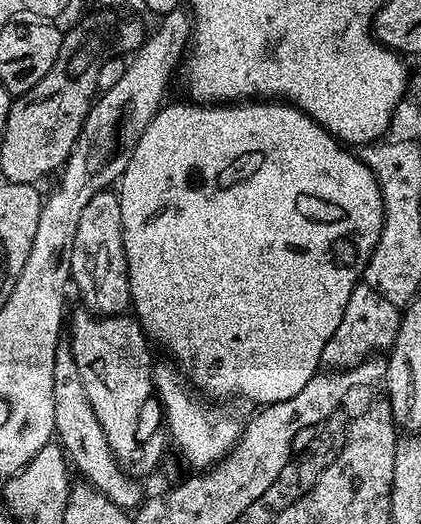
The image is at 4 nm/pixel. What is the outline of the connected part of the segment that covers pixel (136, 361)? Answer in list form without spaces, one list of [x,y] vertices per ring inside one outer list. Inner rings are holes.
[[[81,312],[69,318],[68,344],[83,379],[85,394],[122,472],[143,479],[161,463],[162,448],[168,445],[167,434],[158,433],[158,428],[163,428],[164,417],[154,398],[155,370],[150,369],[151,346],[146,332],[133,315],[100,317],[97,313]]]

